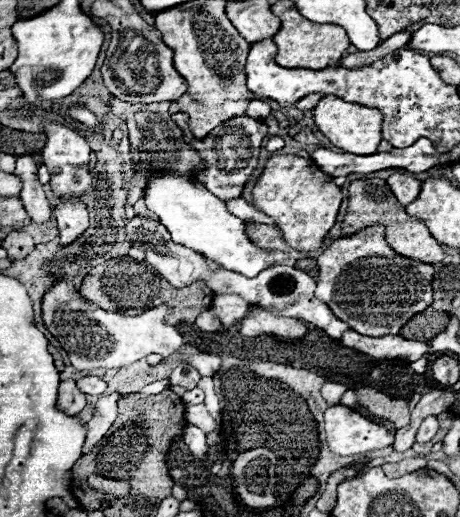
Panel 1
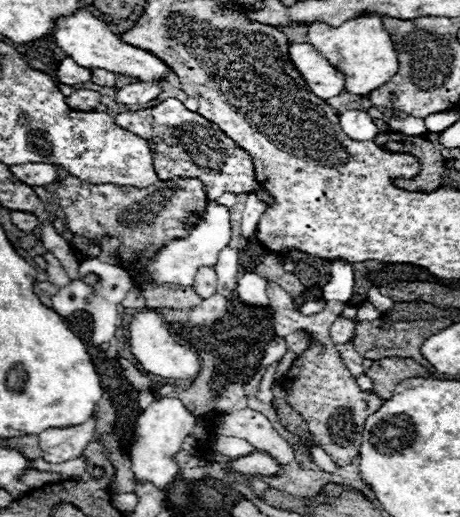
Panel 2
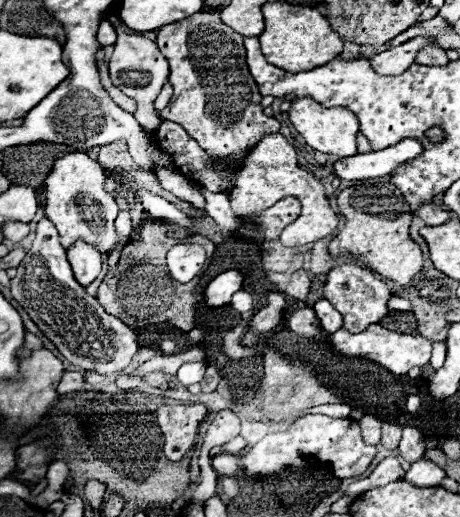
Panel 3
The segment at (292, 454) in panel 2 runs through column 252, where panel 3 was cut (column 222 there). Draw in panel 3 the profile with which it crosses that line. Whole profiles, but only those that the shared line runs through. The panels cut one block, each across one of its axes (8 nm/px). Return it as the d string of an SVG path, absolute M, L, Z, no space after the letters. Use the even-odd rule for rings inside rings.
M222 410L216 414L214 422L210 424L206 436L204 436L204 446L202 446L202 454L200 460L204 460L204 456L216 448L216 446L224 446L226 442L230 442L232 438L236 438L240 434L240 420L234 412L230 410Z

